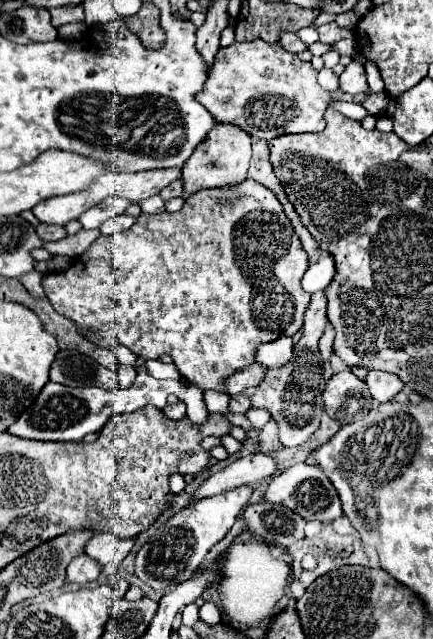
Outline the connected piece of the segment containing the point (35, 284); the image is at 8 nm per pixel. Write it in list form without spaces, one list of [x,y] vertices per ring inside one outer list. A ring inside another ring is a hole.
[[[33,271],[31,275],[23,275],[23,277],[19,277],[19,281],[23,283],[23,287],[33,295],[33,297],[47,297],[45,295],[45,291],[43,291],[43,287],[41,287],[41,279],[43,279],[43,275],[39,273],[39,271]]]

